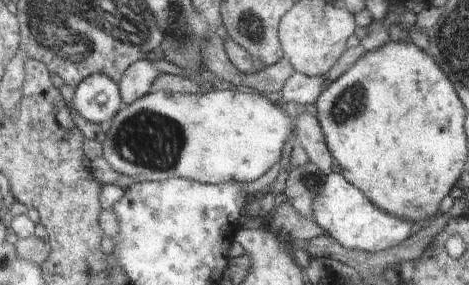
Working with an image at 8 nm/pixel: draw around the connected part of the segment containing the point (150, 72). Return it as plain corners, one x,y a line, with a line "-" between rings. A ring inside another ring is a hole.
143,59
133,63
118,82
123,105
135,103
137,99
151,92
157,76
161,76
161,72
149,60

